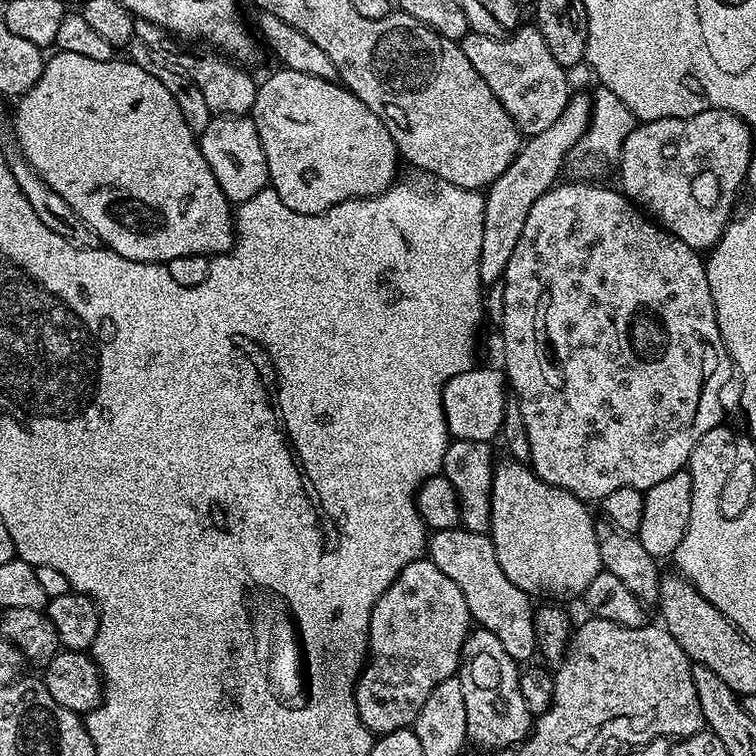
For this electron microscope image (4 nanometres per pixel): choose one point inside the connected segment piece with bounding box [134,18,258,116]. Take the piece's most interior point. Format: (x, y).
(229, 89)

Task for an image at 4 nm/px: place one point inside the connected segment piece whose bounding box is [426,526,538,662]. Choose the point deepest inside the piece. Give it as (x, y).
(469, 559)

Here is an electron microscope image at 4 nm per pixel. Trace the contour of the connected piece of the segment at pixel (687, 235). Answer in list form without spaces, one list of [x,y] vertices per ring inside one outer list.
[[[717,108],[685,116],[683,120],[662,118],[637,123],[636,129],[626,138],[618,157],[619,187],[629,200],[639,202],[643,211],[671,236],[686,242],[686,246],[691,248],[711,250],[716,247],[724,229],[733,219],[732,207],[736,204],[736,191],[745,187],[748,167],[754,159],[751,135],[753,133],[742,117]]]

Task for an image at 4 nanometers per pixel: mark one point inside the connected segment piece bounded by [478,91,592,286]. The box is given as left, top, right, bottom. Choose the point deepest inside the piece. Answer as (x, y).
(536, 169)

